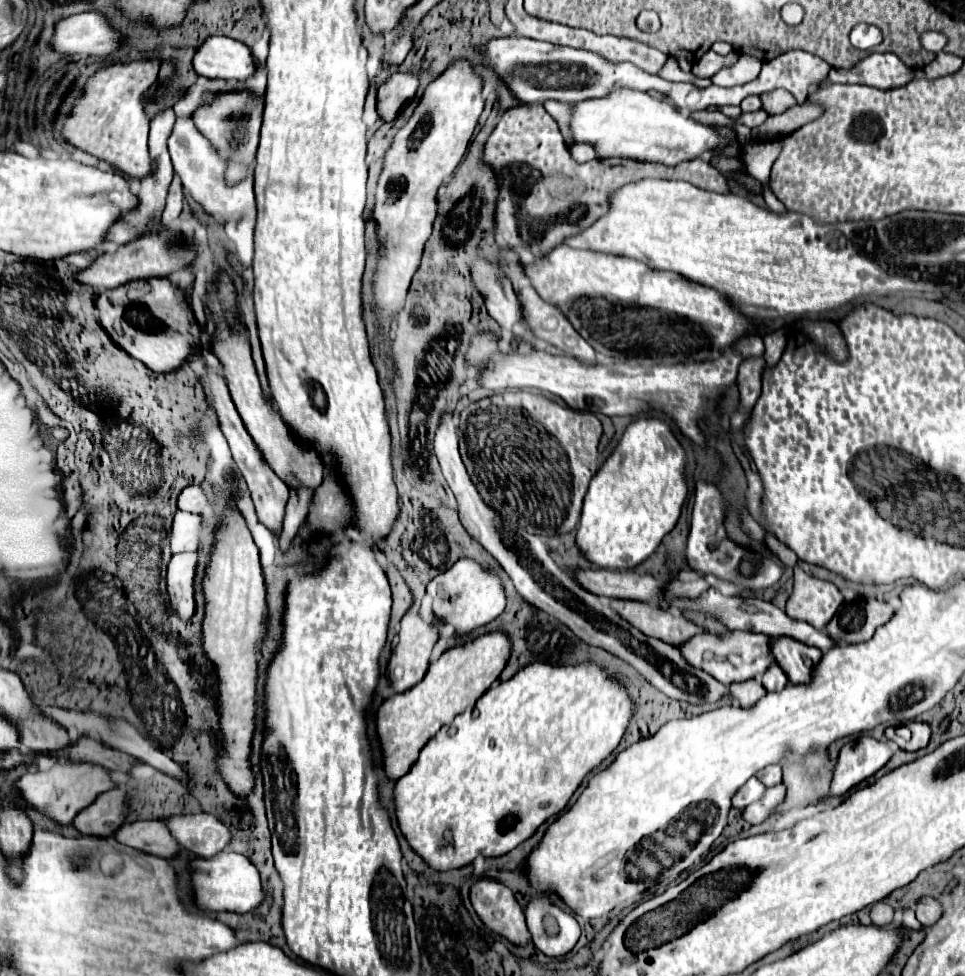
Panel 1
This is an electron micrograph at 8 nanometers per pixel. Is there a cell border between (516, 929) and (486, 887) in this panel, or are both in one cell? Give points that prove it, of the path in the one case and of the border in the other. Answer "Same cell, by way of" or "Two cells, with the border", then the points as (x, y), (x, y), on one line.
Same cell, by way of (509, 911), (497, 905)

